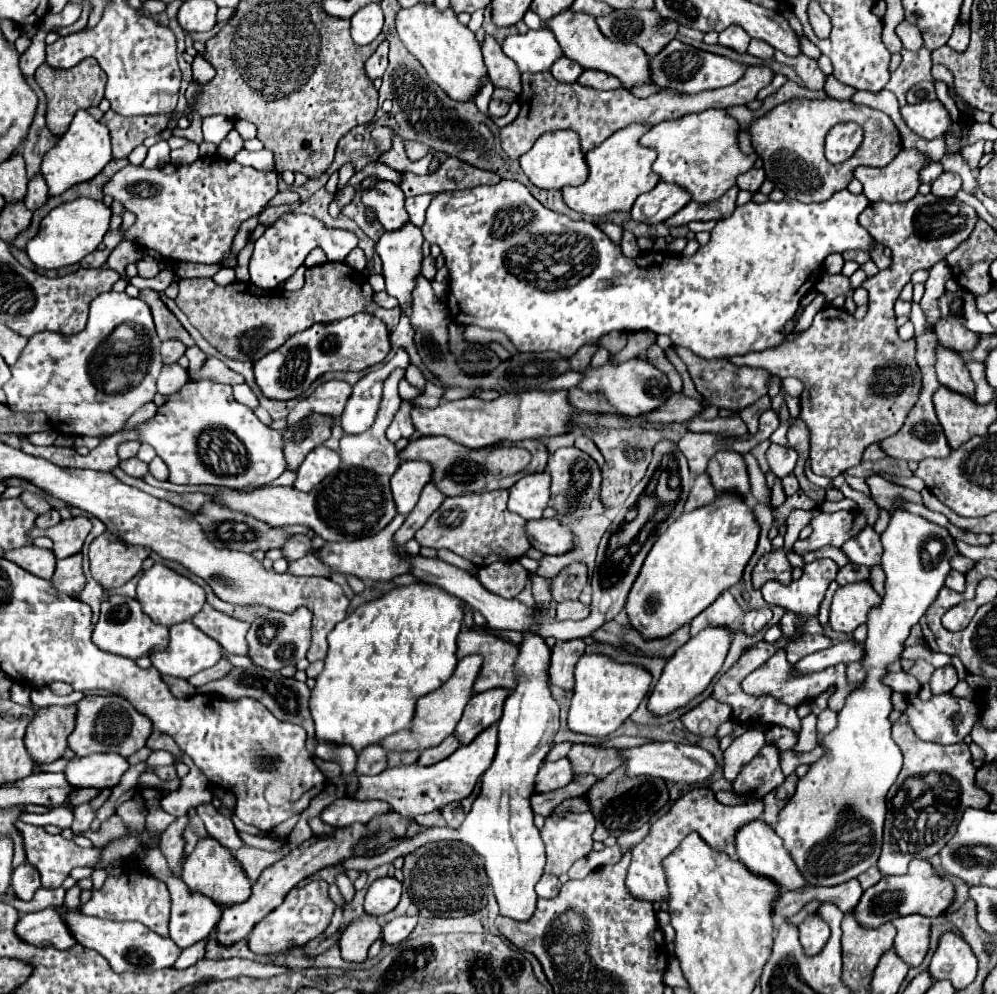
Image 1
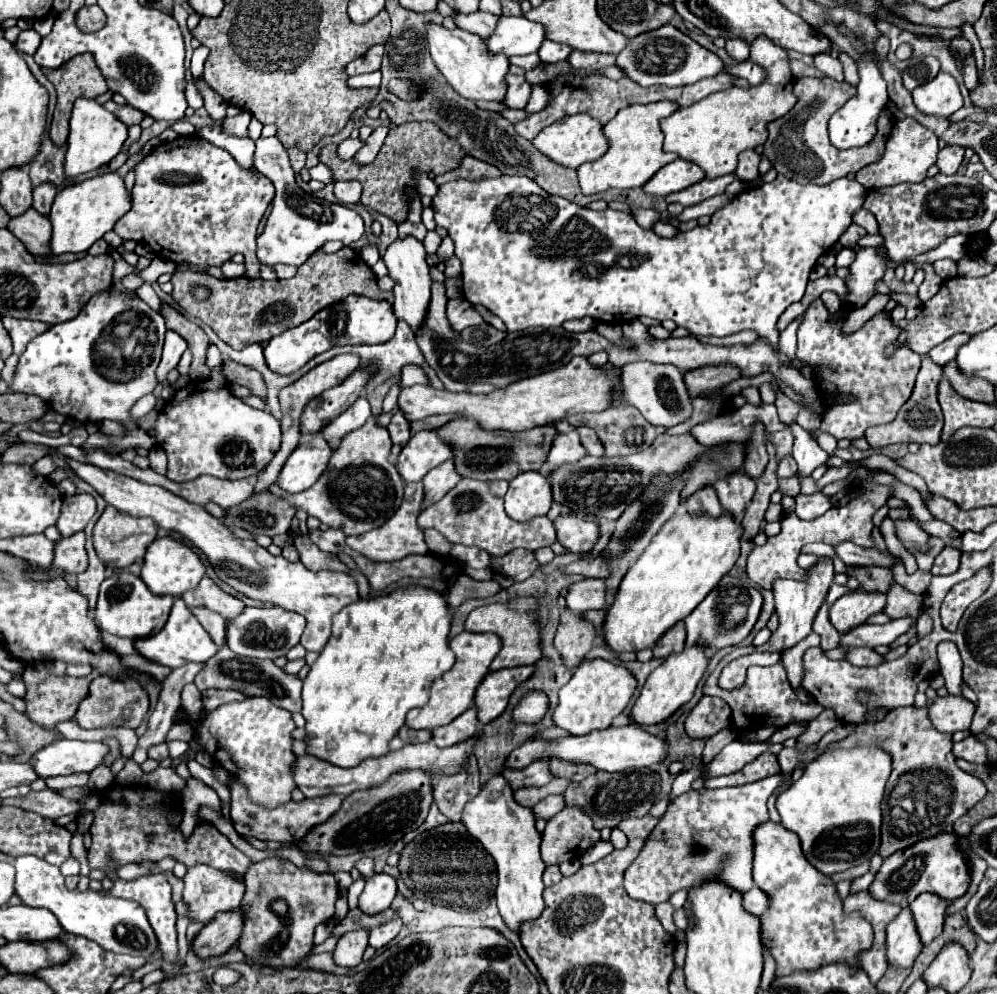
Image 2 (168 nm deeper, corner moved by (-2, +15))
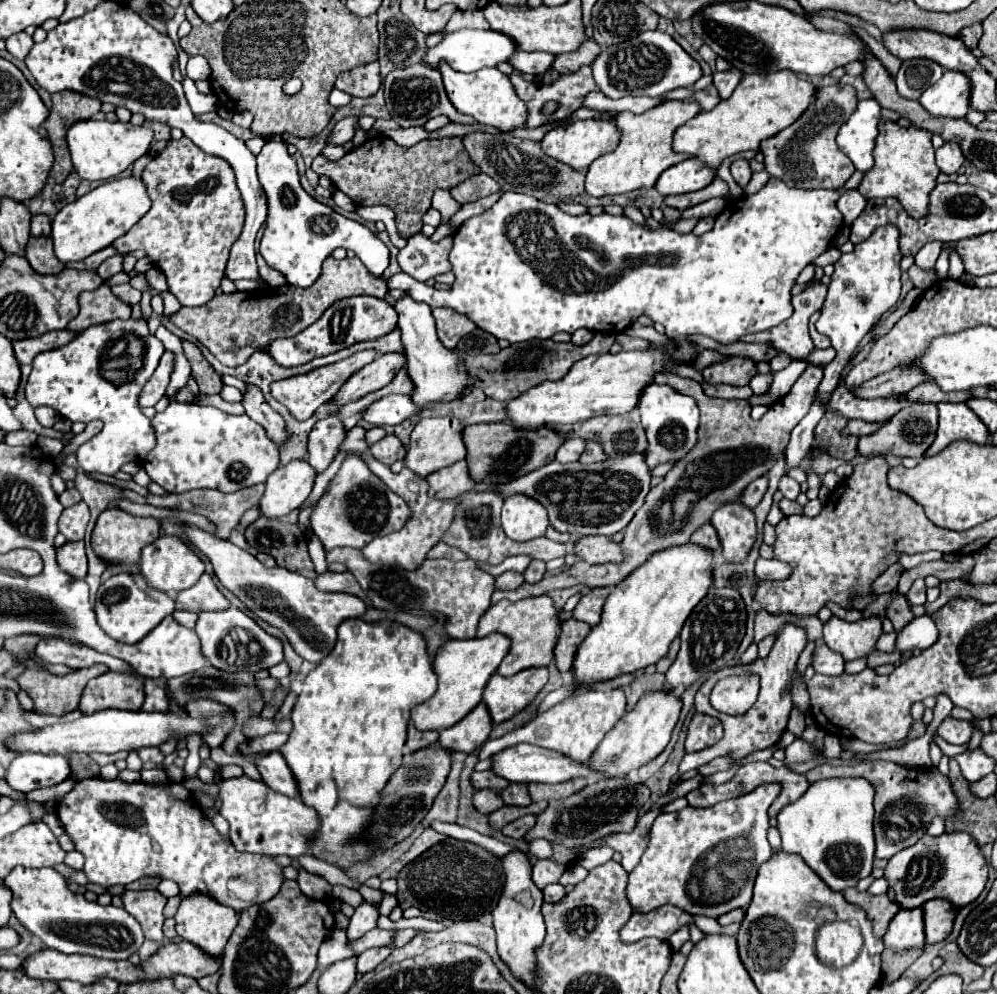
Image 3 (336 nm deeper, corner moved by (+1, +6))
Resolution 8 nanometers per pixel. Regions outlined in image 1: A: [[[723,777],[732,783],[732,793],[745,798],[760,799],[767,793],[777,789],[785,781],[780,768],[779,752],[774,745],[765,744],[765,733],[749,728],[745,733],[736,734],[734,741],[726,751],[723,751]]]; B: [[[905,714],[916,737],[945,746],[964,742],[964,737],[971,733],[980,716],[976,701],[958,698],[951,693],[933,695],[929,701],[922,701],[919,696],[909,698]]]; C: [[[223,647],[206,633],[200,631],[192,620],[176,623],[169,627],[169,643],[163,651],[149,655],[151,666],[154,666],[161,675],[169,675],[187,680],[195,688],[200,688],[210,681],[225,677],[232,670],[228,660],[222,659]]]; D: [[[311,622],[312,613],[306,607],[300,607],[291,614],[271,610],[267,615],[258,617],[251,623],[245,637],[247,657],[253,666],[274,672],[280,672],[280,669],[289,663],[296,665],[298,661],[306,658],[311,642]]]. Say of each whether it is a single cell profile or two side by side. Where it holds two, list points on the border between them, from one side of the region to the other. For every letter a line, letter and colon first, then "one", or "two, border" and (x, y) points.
A: two, border (764, 743), (739, 771), (732, 783)
B: one
C: two, border (221, 658), (212, 666), (203, 668), (186, 679)
D: one

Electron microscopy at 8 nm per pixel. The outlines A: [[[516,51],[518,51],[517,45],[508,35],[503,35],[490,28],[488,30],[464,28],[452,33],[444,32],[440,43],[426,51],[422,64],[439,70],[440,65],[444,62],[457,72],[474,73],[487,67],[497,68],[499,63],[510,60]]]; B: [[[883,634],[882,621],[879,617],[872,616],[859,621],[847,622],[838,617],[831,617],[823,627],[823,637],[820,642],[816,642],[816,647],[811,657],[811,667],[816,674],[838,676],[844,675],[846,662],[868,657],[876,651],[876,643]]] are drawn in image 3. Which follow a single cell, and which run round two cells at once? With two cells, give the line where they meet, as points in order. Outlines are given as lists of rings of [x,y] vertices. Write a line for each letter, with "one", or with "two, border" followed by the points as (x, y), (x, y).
A: one
B: two, border (821, 641), (832, 650), (835, 650), (846, 661)

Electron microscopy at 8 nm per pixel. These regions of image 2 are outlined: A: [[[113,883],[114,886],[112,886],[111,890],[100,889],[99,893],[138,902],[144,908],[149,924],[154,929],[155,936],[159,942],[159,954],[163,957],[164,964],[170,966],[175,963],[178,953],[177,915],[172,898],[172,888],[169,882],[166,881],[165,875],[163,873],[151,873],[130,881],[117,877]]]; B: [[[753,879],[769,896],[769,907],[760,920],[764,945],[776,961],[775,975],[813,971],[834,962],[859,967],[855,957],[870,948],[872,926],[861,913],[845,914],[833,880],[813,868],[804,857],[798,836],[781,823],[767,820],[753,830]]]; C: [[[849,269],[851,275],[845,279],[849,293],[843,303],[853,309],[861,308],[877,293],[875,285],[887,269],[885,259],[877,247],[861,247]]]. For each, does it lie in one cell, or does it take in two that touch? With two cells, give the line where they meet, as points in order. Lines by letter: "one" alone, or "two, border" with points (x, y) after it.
A: one
B: one
C: one

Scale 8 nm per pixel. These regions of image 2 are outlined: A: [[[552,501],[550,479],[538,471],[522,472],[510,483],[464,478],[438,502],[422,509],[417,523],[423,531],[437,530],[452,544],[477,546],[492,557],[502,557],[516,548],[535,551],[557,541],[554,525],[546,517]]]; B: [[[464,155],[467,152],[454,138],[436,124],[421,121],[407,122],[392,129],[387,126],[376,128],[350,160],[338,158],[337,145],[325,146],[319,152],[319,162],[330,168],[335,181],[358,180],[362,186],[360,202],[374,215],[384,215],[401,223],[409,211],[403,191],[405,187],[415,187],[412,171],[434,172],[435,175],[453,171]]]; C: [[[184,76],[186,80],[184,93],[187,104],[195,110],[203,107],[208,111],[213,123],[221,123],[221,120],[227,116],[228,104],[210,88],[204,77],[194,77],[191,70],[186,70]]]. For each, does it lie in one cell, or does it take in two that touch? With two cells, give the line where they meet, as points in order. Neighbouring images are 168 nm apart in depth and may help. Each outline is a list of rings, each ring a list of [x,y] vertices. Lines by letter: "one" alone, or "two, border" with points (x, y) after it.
A: two, border (509, 483), (503, 496), (507, 515), (519, 522), (535, 515), (545, 515)
B: two, border (391, 129), (385, 135), (377, 154), (371, 162), (360, 165), (351, 160)
C: two, border (194, 77), (192, 82), (203, 99), (203, 106)

